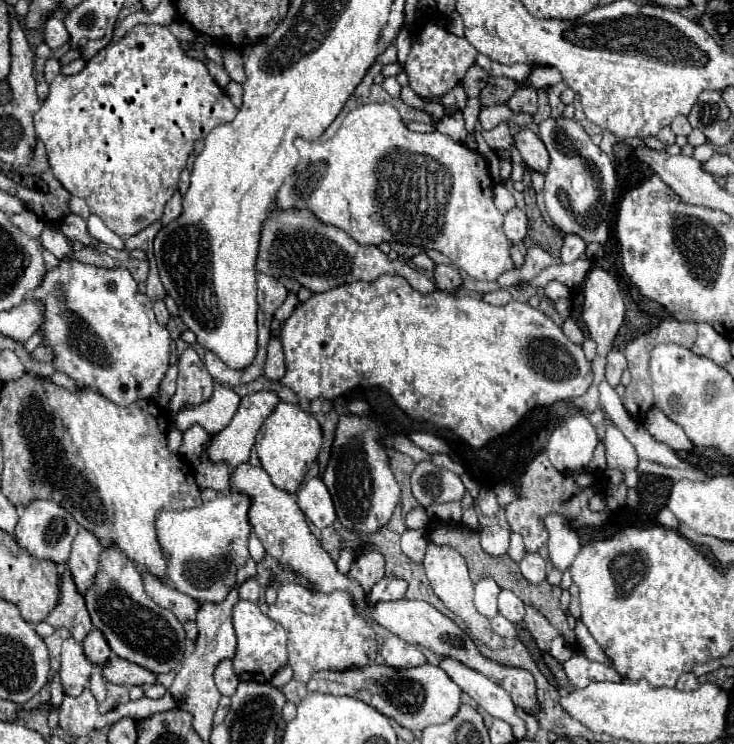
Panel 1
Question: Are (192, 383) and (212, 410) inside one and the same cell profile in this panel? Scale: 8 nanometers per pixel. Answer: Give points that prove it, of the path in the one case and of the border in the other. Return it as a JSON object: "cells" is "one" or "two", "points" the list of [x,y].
{"cells":"two","points":[[170,420],[182,408],[196,407],[198,404],[206,403],[211,399],[215,383]]}

